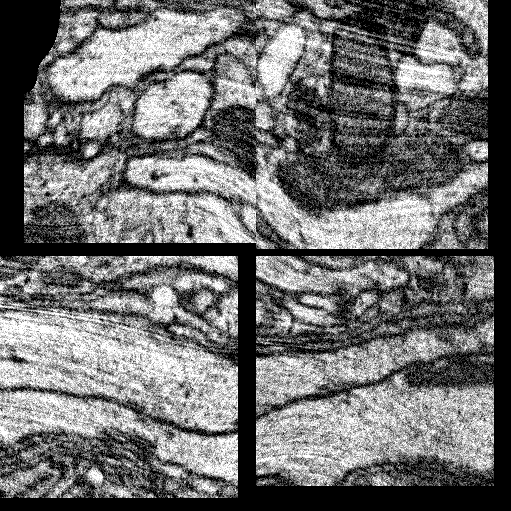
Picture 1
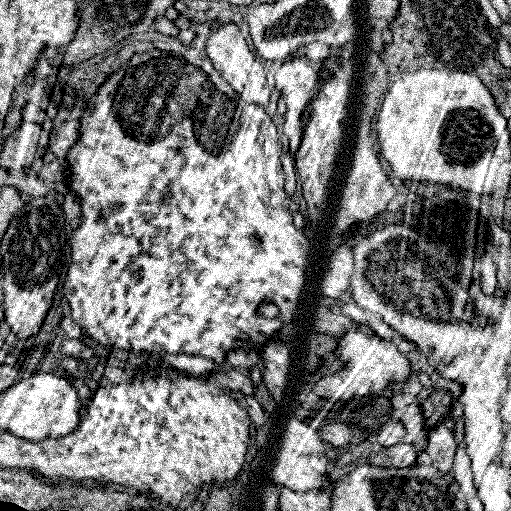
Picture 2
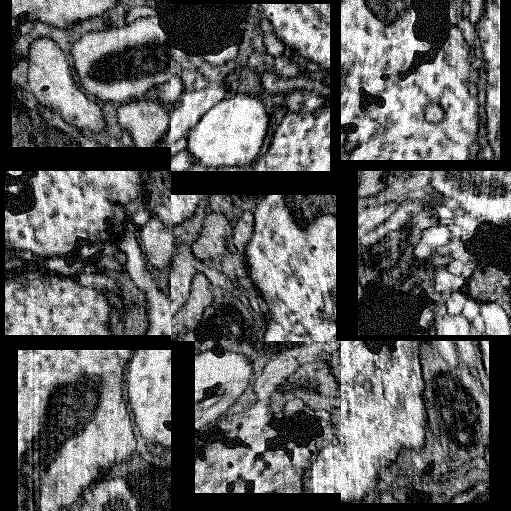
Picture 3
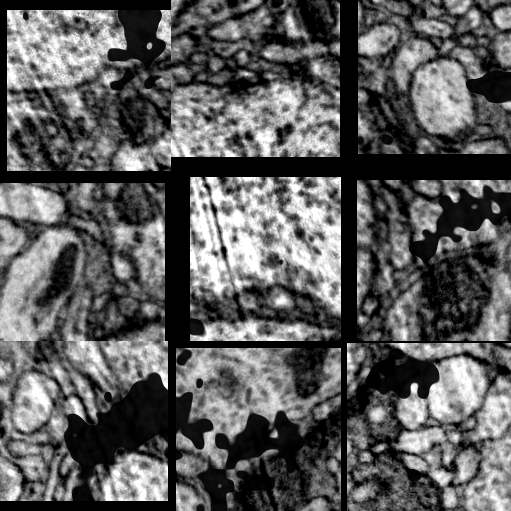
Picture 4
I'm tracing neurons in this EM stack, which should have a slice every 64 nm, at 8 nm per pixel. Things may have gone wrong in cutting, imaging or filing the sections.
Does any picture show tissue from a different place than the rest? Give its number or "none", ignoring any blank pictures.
1

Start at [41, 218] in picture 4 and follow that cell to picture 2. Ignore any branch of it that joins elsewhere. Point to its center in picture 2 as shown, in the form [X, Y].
[230, 53]

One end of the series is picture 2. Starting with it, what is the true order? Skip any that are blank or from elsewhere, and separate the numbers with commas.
2, 3, 4

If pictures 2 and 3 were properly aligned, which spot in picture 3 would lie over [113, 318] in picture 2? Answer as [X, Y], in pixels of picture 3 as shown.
[316, 36]

